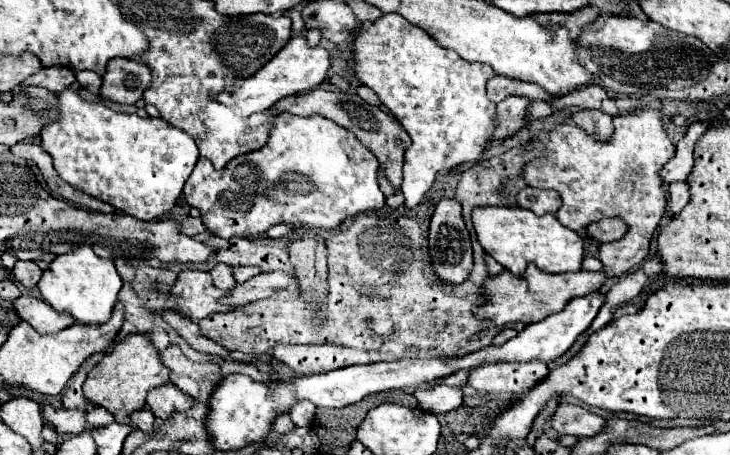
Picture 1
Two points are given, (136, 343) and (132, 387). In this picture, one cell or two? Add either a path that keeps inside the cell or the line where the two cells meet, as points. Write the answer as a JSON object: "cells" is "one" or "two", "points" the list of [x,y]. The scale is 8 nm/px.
{"cells":"one","points":[[123,374]]}

